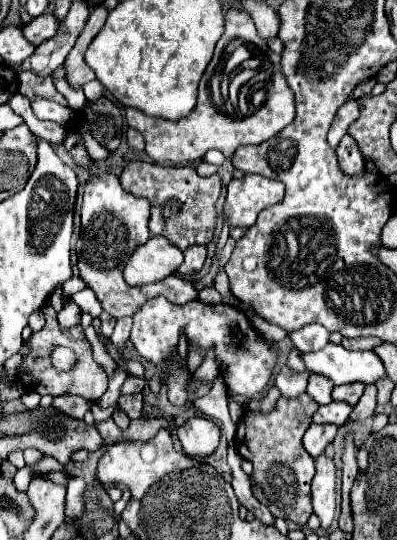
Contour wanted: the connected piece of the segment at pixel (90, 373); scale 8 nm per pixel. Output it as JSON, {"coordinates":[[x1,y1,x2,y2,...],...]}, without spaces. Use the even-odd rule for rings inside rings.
{"coordinates":[[51,303,43,305,43,315,45,315,45,327,31,335,29,353,23,357,23,363,21,363,21,369,19,369,21,383,29,391,37,391,39,395,53,395,55,397,55,395,61,395,61,393,73,393,73,395,85,397,87,401,99,401,101,395,107,389,107,373,105,373,105,369,99,363,95,363,93,349,91,349,89,341,85,339,83,327,77,325,77,327,73,327,69,331,61,331,59,325,57,325,57,313,51,307],[55,345,69,347,69,349,73,349,77,353,79,361,77,361,77,365,71,371,63,373,63,371,57,371,51,365,51,351,53,351]]}

